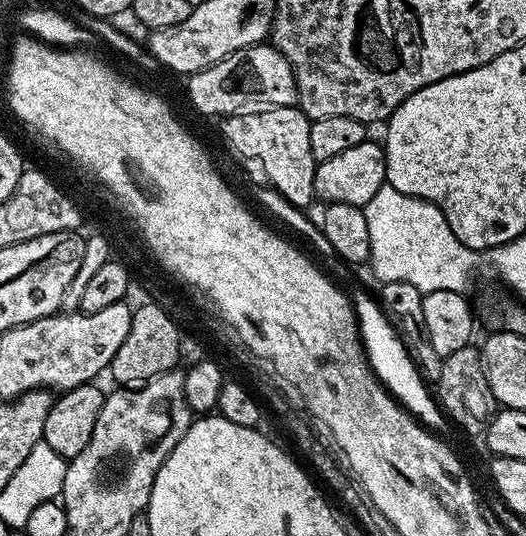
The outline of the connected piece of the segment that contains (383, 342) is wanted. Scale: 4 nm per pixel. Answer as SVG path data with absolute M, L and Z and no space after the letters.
M351 292L353 310L356 312L357 327L360 330L360 339L365 347L368 363L375 372L377 379L389 390L393 398L397 399L409 414L412 414L427 430L438 435L444 435L450 428L447 416L441 411L437 400L427 391L426 385L418 373L408 351L409 348L401 334L395 327L390 326L387 316L381 306L371 297L362 292Z

